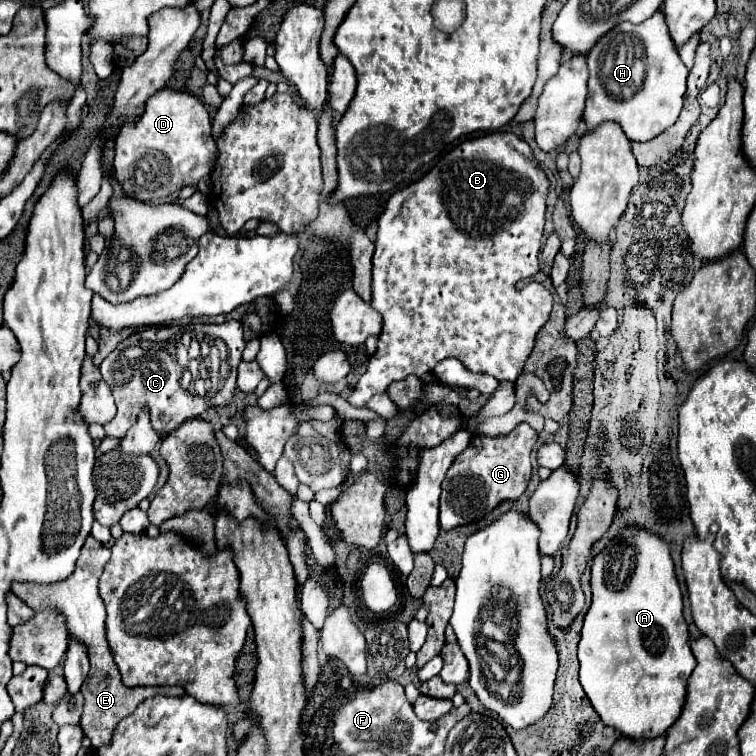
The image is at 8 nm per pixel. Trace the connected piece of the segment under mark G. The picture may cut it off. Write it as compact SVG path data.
M522 423L504 437L472 437L470 445L454 459L440 495L440 527L450 531L484 519L502 501L516 501L528 487L532 477L530 455L536 445L536 431Z

